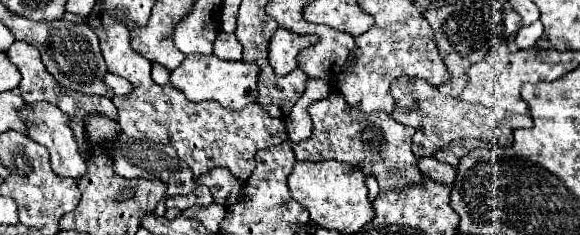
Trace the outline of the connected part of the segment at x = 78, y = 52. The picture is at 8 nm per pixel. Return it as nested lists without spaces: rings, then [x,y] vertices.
[[[55,20],[51,24],[47,22],[31,22],[31,38],[29,42],[37,46],[37,50],[43,54],[43,64],[49,74],[55,76],[55,80],[81,94],[97,94],[113,98],[115,94],[103,84],[103,76],[107,74],[105,60],[99,50],[99,40],[95,32],[87,24],[75,24],[67,20]]]

